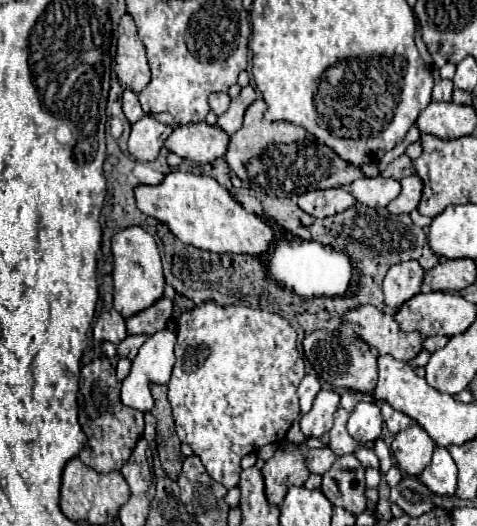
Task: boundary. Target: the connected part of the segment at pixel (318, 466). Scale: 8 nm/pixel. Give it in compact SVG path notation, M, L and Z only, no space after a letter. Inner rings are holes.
M328 447L310 449L310 453L308 453L308 471L322 475L332 467L334 461L336 461L336 455Z

